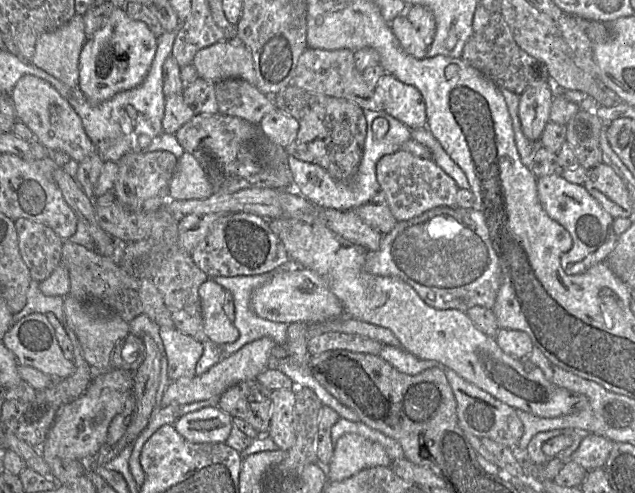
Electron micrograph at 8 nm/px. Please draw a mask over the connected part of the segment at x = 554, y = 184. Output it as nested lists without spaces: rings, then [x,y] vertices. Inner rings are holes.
[[[561,175],[542,176],[537,178],[537,193],[545,212],[562,225],[572,237],[571,249],[560,259],[561,266],[567,274],[583,273],[607,259],[616,246],[618,238],[613,230],[614,218],[583,185],[570,183]]]

